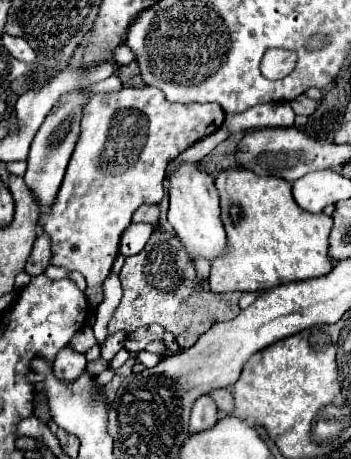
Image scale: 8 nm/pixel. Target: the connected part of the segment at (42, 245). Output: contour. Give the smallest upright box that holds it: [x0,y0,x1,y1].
[24,233,52,275]

